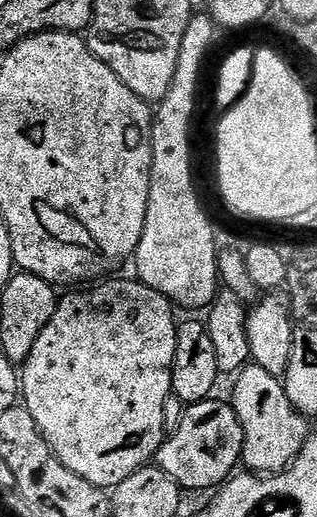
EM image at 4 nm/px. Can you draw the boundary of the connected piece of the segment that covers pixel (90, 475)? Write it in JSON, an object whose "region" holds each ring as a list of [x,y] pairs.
{"region":[[[111,277],[106,281],[96,282],[86,289],[75,289],[67,293],[72,295],[64,294],[49,325],[41,329],[41,337],[37,337],[37,345],[33,345],[33,353],[29,353],[27,360],[21,364],[21,399],[29,409],[29,413],[33,413],[33,421],[37,421],[37,429],[42,433],[43,440],[59,458],[61,465],[65,465],[65,469],[77,473],[77,477],[85,477],[89,485],[97,485],[100,489],[114,489],[117,485],[121,485],[121,481],[125,481],[125,477],[129,477],[129,473],[148,466],[158,456],[159,446],[163,444],[165,438],[163,418],[167,415],[167,398],[170,400],[173,395],[171,366],[177,345],[177,318],[175,319],[174,313],[171,312],[173,310],[171,300],[149,289],[149,285],[140,283],[138,278],[115,278],[119,277]]]}

